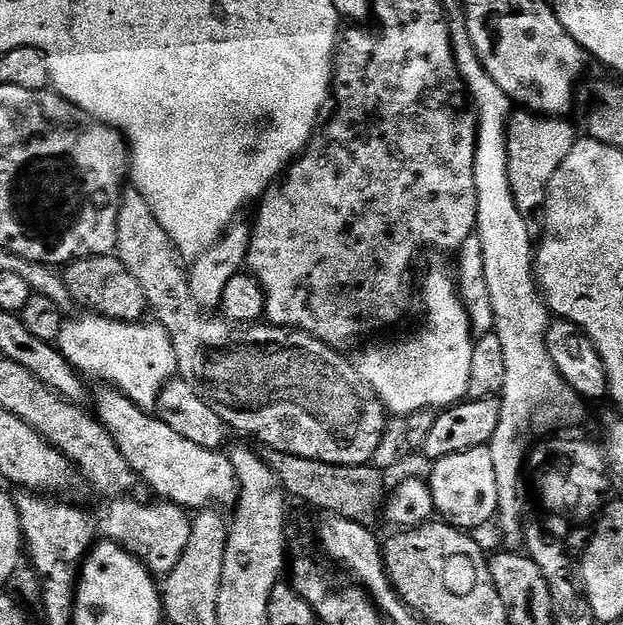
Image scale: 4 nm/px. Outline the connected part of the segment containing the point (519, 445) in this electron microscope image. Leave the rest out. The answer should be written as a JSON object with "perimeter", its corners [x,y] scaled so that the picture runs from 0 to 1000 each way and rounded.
{"perimeter":[[[746,43],[727,46],[729,91],[758,171],[767,181],[767,232],[761,254],[764,317],[767,318],[767,378],[777,410],[777,440],[783,451],[790,498],[795,502],[791,531],[809,554],[809,618],[803,629],[806,654],[803,678],[783,712],[790,746],[796,752],[799,826],[806,851],[825,864],[838,851],[831,834],[831,773],[838,768],[838,741],[846,741],[844,715],[856,698],[870,698],[921,666],[931,637],[905,611],[876,558],[876,530],[886,510],[876,482],[864,466],[860,446],[860,390],[851,386],[846,347],[828,330],[815,285],[815,213],[822,190],[822,162],[777,112]]]}

